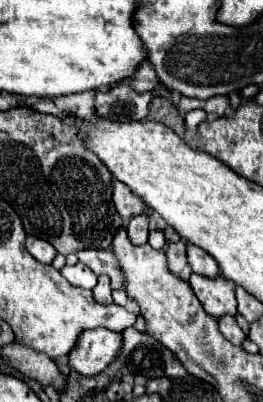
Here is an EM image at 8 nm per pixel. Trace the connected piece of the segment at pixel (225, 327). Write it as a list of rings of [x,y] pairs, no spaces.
[[[221,316],[219,318],[219,330],[235,346],[243,346],[243,342],[247,340],[247,334],[237,326],[237,322],[235,322],[233,316]]]

